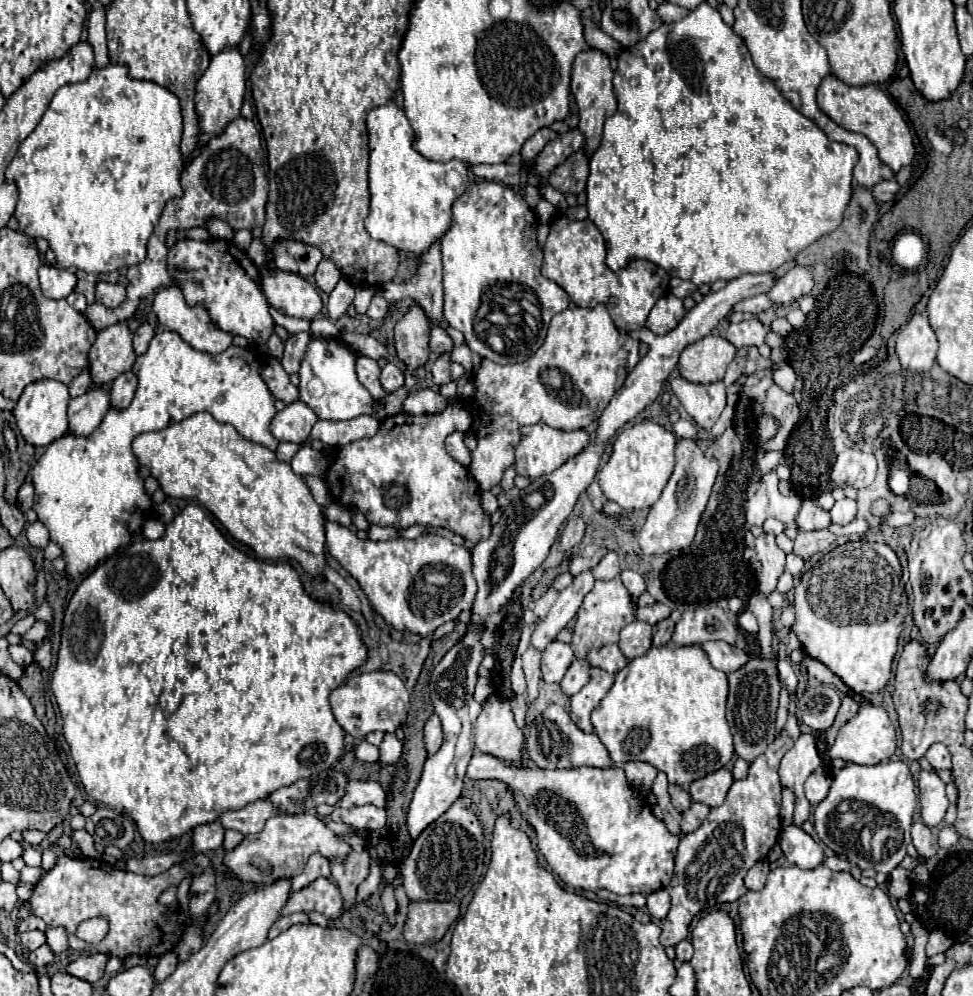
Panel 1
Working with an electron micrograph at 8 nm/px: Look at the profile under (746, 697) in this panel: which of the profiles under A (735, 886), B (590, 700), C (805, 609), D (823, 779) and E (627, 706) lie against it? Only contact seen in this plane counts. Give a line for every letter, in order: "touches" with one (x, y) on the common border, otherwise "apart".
A: touches (764, 750)
B: apart
C: apart
D: apart
E: touches (726, 717)

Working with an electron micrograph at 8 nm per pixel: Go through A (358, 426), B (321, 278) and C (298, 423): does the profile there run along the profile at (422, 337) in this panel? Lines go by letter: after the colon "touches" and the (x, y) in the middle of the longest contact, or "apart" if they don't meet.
A: apart
B: apart
C: apart

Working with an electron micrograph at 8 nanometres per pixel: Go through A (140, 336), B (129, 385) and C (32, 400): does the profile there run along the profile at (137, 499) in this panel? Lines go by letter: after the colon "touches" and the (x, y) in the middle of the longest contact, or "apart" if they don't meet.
A: touches (148, 344)
B: touches (134, 393)
C: touches (56, 439)

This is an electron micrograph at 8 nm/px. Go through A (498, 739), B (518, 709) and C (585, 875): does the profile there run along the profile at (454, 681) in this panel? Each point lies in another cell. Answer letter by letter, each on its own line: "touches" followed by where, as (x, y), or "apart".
A: touches (473, 727)
B: apart
C: touches (468, 764)

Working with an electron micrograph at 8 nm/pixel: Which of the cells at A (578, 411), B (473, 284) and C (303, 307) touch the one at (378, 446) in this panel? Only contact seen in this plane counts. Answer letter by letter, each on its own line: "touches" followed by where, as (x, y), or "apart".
A: touches (474, 479)
B: apart
C: apart

